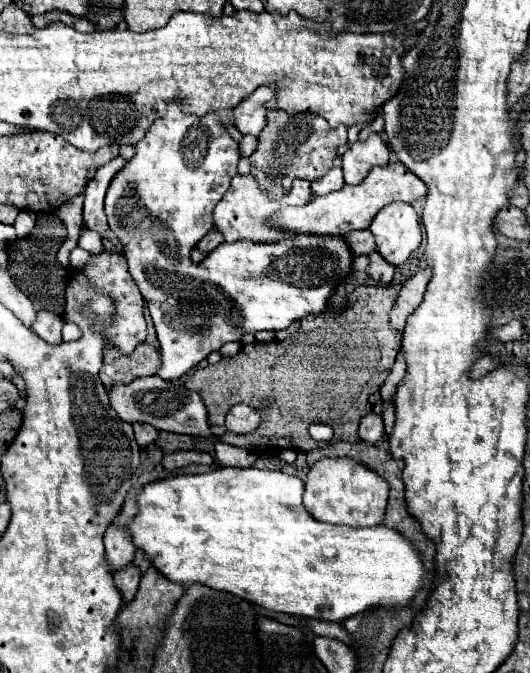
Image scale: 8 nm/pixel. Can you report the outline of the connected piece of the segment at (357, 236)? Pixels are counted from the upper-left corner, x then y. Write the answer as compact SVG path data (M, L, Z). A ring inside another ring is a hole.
M365 229L365 231L349 231L345 237L345 243L349 243L351 253L357 255L369 255L369 251L375 251L375 243L373 243L373 235Z

